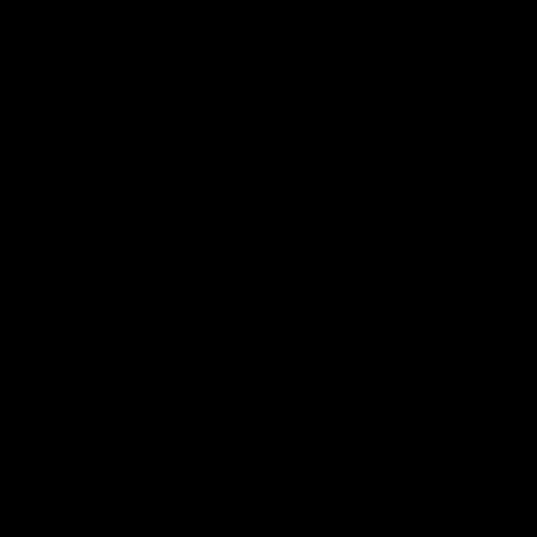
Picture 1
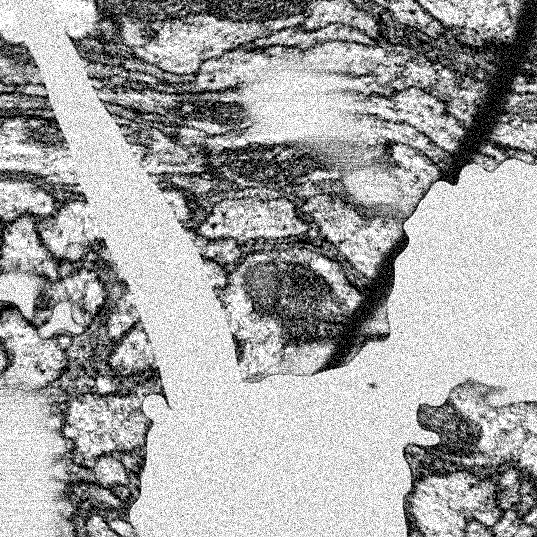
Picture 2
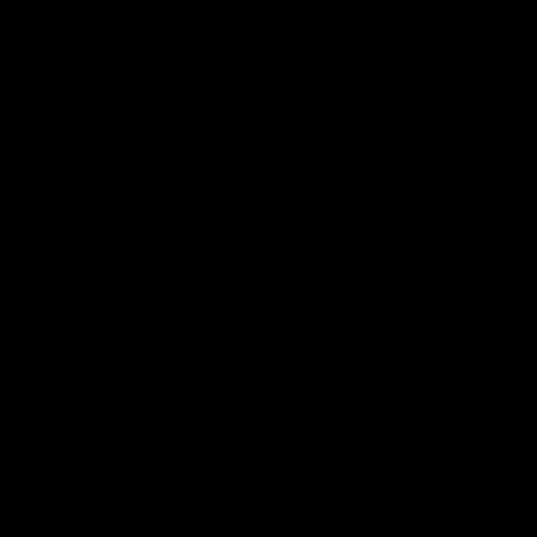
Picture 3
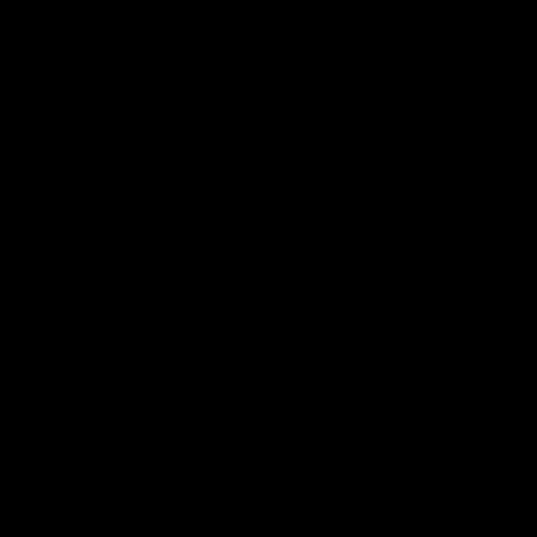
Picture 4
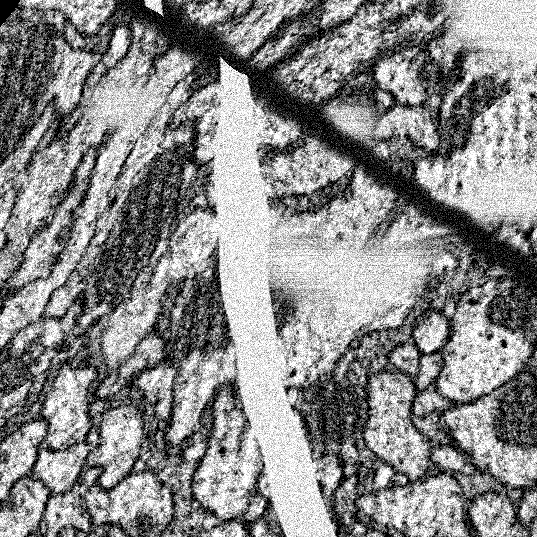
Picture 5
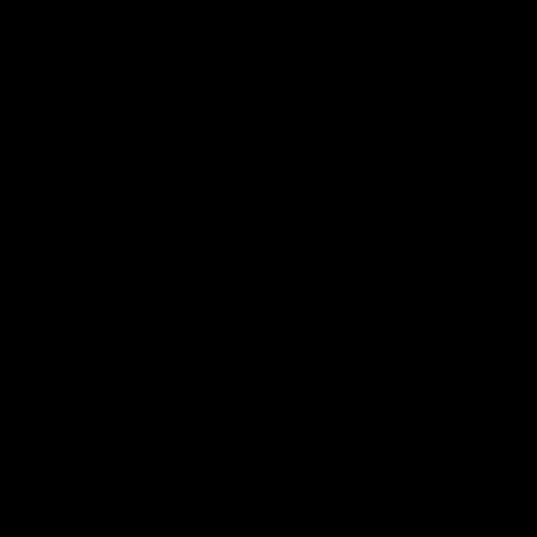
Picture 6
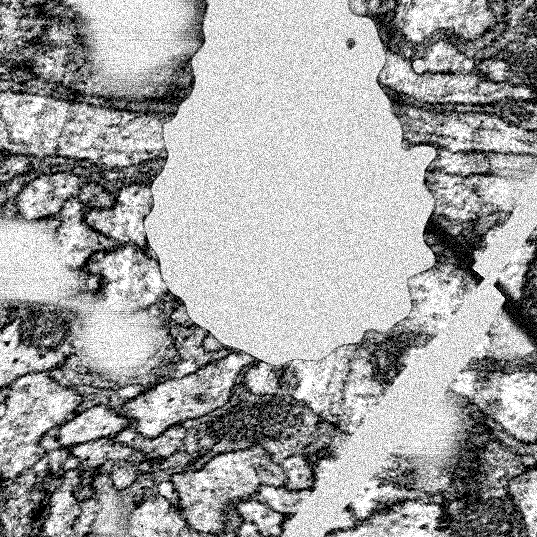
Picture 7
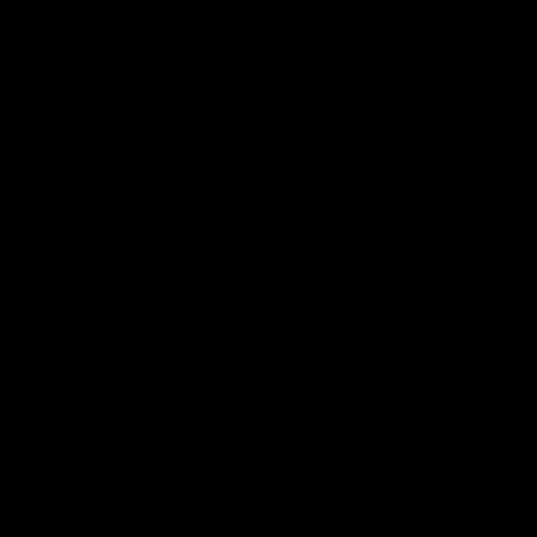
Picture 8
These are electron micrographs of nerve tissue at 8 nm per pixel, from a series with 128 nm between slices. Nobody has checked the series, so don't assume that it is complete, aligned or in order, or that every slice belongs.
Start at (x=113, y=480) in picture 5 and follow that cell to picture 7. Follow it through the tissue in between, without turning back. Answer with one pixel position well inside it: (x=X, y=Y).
(x=130, y=280)

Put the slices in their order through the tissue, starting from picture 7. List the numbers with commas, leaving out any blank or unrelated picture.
7, 2, 5

